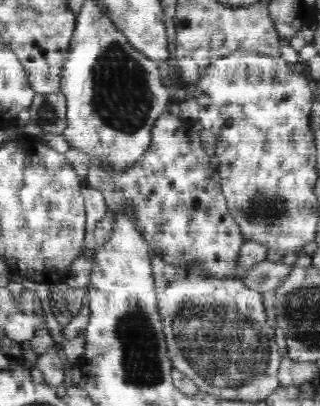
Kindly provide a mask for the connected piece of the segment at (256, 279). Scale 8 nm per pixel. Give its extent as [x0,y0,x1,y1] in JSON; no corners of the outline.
[240,261,294,293]

